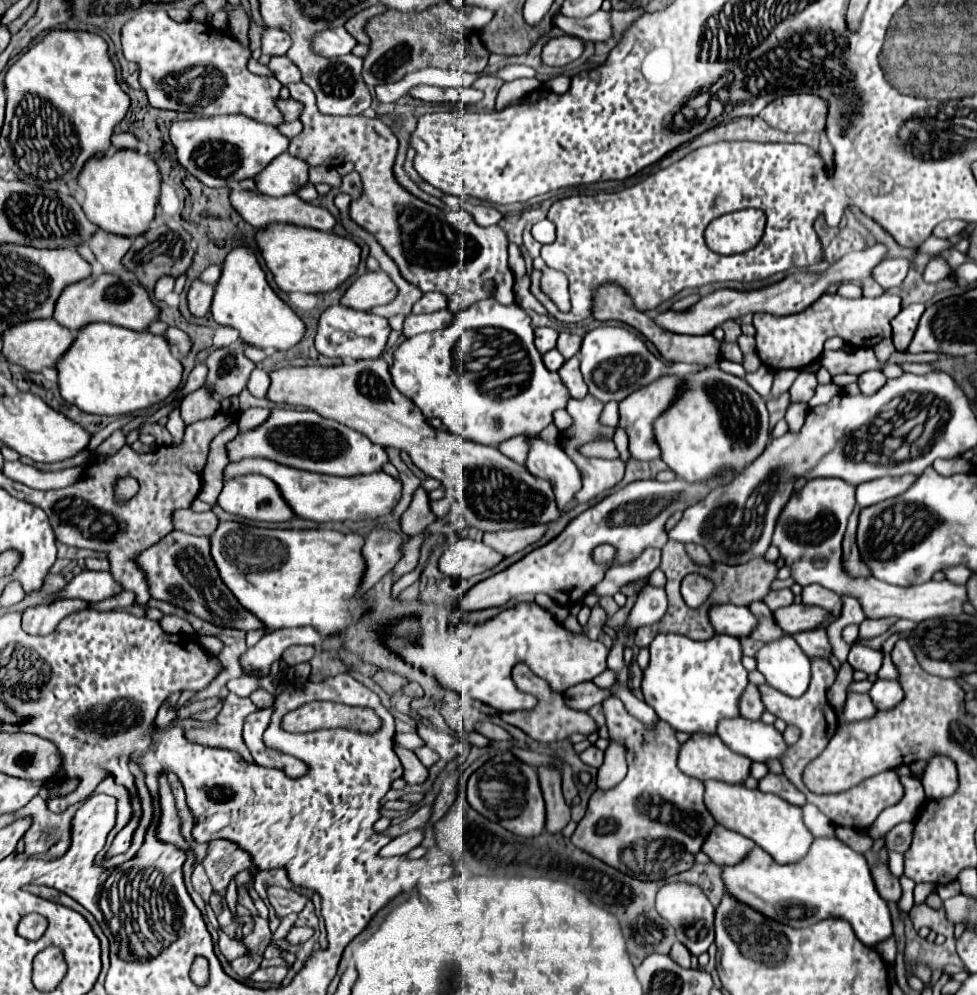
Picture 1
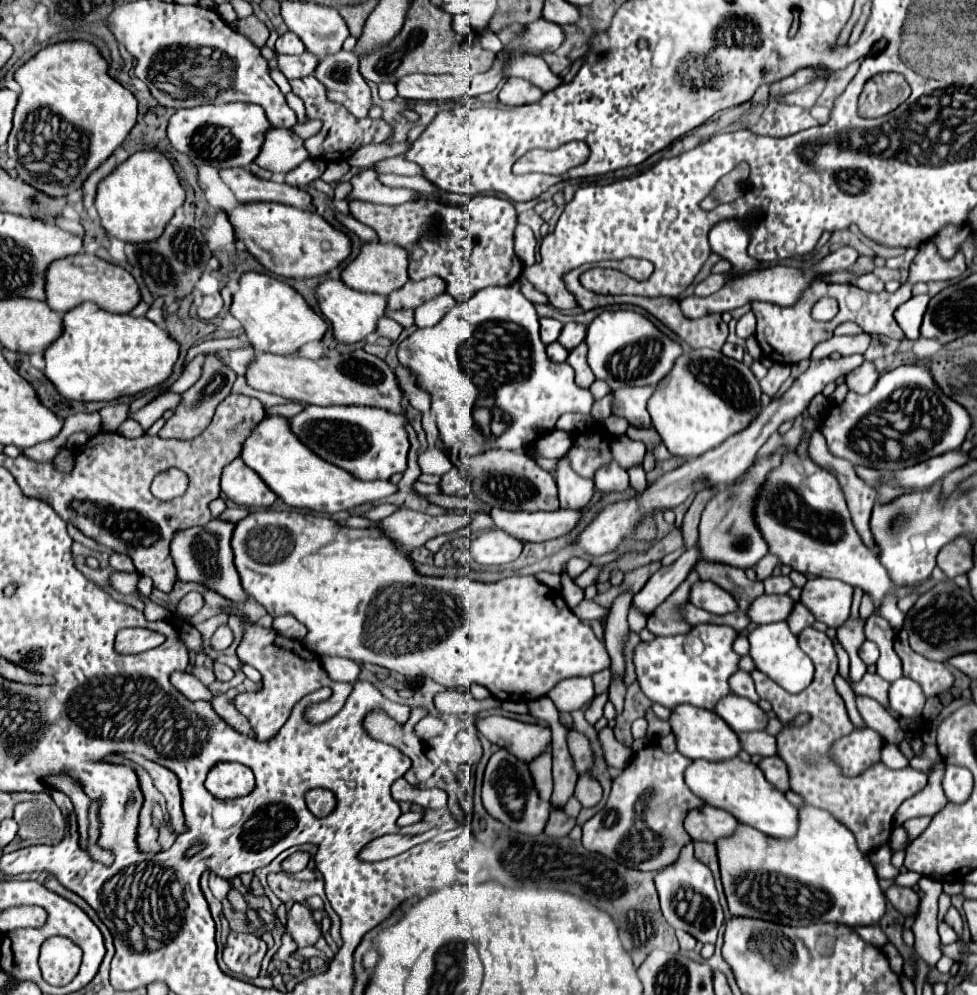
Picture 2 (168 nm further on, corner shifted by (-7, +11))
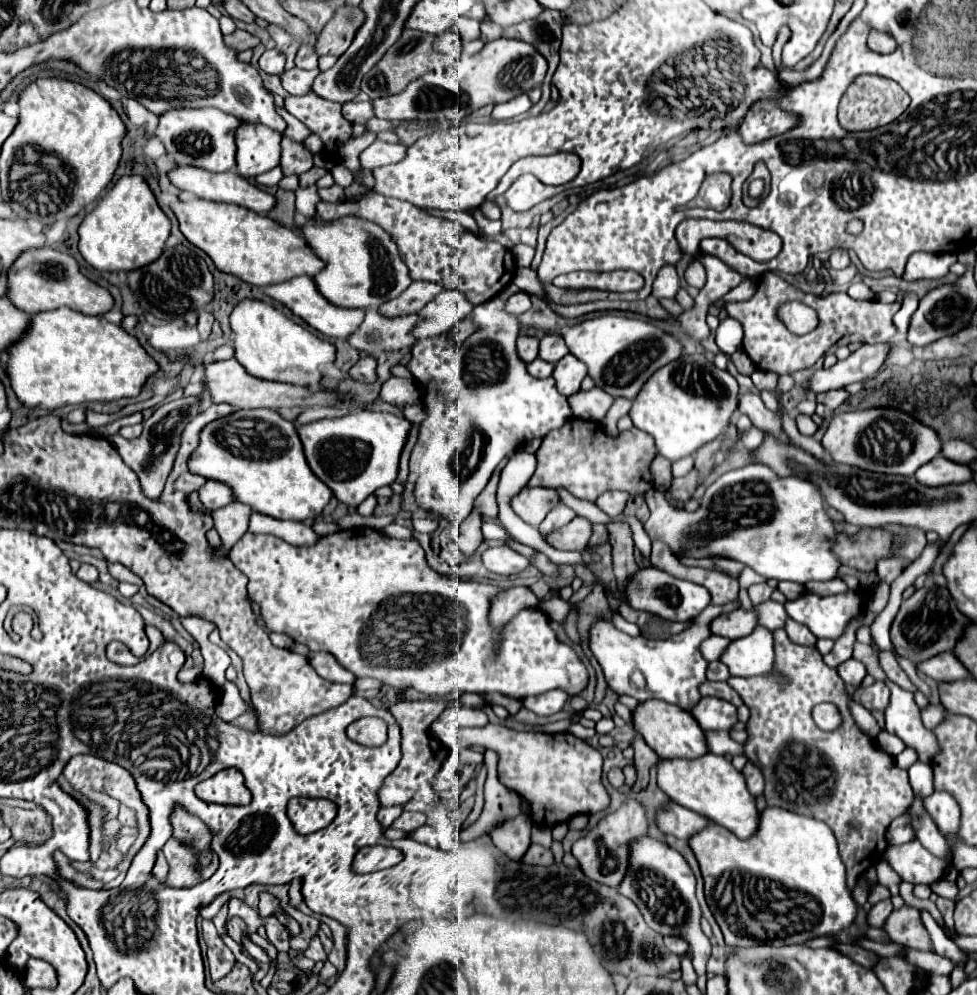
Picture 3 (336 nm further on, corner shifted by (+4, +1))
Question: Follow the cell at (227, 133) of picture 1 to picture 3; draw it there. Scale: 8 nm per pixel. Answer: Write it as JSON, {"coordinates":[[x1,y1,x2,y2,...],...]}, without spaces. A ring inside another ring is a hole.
{"coordinates":[[185,108,185,110,169,110,159,116,159,126,155,136,163,142,167,154,179,166,195,166,209,172,229,172,235,168,235,130,241,126,239,118,225,114,217,108]]}

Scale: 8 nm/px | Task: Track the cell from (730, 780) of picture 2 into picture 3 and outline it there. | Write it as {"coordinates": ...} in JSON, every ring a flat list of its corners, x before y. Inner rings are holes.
{"coordinates":[[709,752,697,762,659,762,657,784,673,802,713,820,719,826,725,826,741,840,751,838,759,828,761,814,757,810,755,796,751,796,747,790,745,776,717,754]]}

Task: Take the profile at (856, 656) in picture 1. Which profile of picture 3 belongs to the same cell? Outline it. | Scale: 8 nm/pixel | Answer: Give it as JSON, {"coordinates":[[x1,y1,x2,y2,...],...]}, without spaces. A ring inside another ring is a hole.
{"coordinates":[[849,658,847,662,843,662,843,664,837,668,837,672,839,672,839,676,843,678,843,682,853,682,855,686,859,686,861,680,865,678,865,674,867,674,863,662,859,662,859,660,855,660,855,658]]}

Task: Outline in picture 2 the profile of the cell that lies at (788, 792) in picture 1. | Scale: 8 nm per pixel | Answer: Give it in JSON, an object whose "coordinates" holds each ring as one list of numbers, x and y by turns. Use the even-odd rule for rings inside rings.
{"coordinates":[[778,756,762,758,758,766,764,772,764,776,768,778,768,782,774,784,780,792,790,790,790,786,788,786,788,768,786,768,786,764]]}

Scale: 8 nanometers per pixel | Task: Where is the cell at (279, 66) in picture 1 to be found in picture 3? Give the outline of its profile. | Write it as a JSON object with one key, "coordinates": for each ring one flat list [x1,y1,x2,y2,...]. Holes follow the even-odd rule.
{"coordinates":[[291,68,291,70,285,70,279,78,281,78,281,84,283,88,293,94,293,96,301,96,301,94,307,94,311,90,311,84,315,80,315,76,319,74,319,70,301,70,301,68]]}

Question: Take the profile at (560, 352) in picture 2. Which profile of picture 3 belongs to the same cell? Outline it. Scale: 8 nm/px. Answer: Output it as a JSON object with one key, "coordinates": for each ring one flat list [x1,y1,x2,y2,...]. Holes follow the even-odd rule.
{"coordinates":[[535,358,535,360,529,364,529,374,537,376,537,378,549,378,549,376,553,374,553,364,543,362,541,358]]}

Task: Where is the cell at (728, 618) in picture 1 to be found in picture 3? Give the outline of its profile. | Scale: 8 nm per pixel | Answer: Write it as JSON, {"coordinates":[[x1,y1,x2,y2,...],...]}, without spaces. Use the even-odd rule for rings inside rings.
{"coordinates":[[647,566,647,568,641,568,635,574,635,578,627,584,627,600,637,610,659,614,661,618,667,618,667,620,687,622,687,620,693,620,697,614,701,614,711,604,711,594,707,588,703,588,699,584,679,580,675,576,665,574,659,568]]}

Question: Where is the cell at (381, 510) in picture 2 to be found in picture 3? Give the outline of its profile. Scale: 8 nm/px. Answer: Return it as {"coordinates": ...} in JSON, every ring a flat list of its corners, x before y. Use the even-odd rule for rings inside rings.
{"coordinates":[[313,522,313,526,311,526,317,534,321,534,321,536,329,536,329,534,335,534,335,532,339,532,341,530,341,526,337,526,337,524,333,524,333,522]]}

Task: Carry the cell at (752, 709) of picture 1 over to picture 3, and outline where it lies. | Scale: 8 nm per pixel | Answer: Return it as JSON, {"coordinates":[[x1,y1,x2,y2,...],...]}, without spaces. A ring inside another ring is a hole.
{"coordinates":[[705,682,705,684,701,684,701,696,723,698,723,700,735,704,735,706,741,706,743,704,741,696,727,682]]}

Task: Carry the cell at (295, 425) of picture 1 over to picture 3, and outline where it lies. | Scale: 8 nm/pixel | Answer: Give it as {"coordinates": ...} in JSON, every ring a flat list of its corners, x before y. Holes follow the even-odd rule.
{"coordinates":[[359,410,339,418,323,418,297,428,305,458,317,478,321,478,339,502,357,506,377,488,393,484,397,478,399,456,407,440,411,422,387,414]]}

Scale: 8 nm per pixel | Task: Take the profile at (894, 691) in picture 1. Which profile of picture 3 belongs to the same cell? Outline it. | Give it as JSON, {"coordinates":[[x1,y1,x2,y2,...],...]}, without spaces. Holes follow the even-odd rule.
{"coordinates":[[889,682,889,688,891,700,885,708,885,730,899,736,907,746,915,748,919,760,929,762,933,750,937,750,937,740,933,738,933,732,923,726,921,712,913,700,913,694,893,686,893,682]]}

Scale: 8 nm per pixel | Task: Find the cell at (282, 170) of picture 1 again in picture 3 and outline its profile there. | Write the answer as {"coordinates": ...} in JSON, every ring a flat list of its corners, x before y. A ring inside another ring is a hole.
{"coordinates":[[241,124,237,128,237,174,259,176,281,164,281,134,267,126]]}

